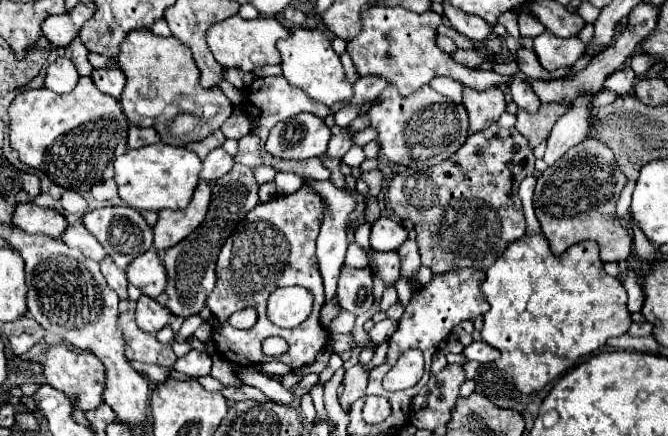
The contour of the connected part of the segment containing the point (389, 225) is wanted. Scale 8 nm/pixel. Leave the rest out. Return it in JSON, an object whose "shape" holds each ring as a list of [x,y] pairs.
{"shape":[[[380,217],[372,225],[370,245],[376,251],[396,251],[406,239],[408,239],[406,229],[388,217]]]}

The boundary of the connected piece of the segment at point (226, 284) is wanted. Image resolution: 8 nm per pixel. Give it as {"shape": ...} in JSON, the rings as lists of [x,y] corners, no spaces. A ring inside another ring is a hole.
{"shape":[[[302,185],[292,195],[278,195],[268,203],[258,203],[228,237],[216,263],[216,287],[206,301],[206,307],[214,315],[212,339],[224,359],[238,365],[260,365],[264,361],[270,361],[270,357],[260,351],[262,341],[270,335],[280,335],[288,341],[290,349],[288,353],[276,357],[278,361],[286,363],[290,369],[300,369],[314,363],[316,355],[328,341],[328,331],[318,321],[318,313],[324,305],[324,285],[320,281],[318,261],[314,255],[320,223],[322,199],[308,185]],[[286,285],[302,285],[314,295],[314,309],[310,313],[310,319],[306,319],[294,329],[276,327],[266,317],[266,299],[278,287]],[[246,307],[254,307],[258,311],[258,323],[246,331],[230,327],[230,315]]]}

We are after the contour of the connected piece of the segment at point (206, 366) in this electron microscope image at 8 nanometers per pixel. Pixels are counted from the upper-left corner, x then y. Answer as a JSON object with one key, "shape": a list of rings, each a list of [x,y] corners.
{"shape":[[[192,349],[188,355],[180,357],[180,359],[174,363],[174,369],[176,369],[178,373],[184,373],[186,377],[200,379],[200,377],[210,375],[212,359],[210,359],[206,353],[200,353],[200,351]]]}

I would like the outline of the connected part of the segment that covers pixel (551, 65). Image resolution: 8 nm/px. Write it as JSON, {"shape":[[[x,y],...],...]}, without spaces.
{"shape":[[[544,31],[534,39],[534,53],[544,69],[554,71],[558,67],[570,67],[584,55],[586,45],[578,39],[560,39],[550,31]]]}

